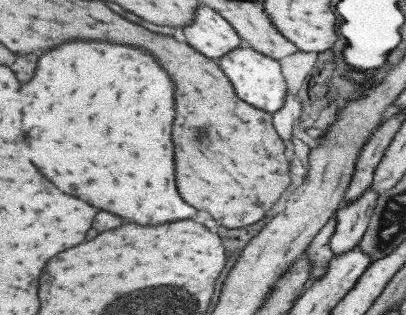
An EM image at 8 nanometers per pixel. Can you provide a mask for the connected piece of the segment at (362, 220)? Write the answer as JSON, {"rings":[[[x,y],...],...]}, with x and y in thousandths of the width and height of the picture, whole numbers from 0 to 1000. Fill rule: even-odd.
{"rings":[[[904,597],[874,641],[842,644],[823,676],[825,733],[808,771],[818,810],[837,813],[884,781],[909,714],[931,619]]]}

